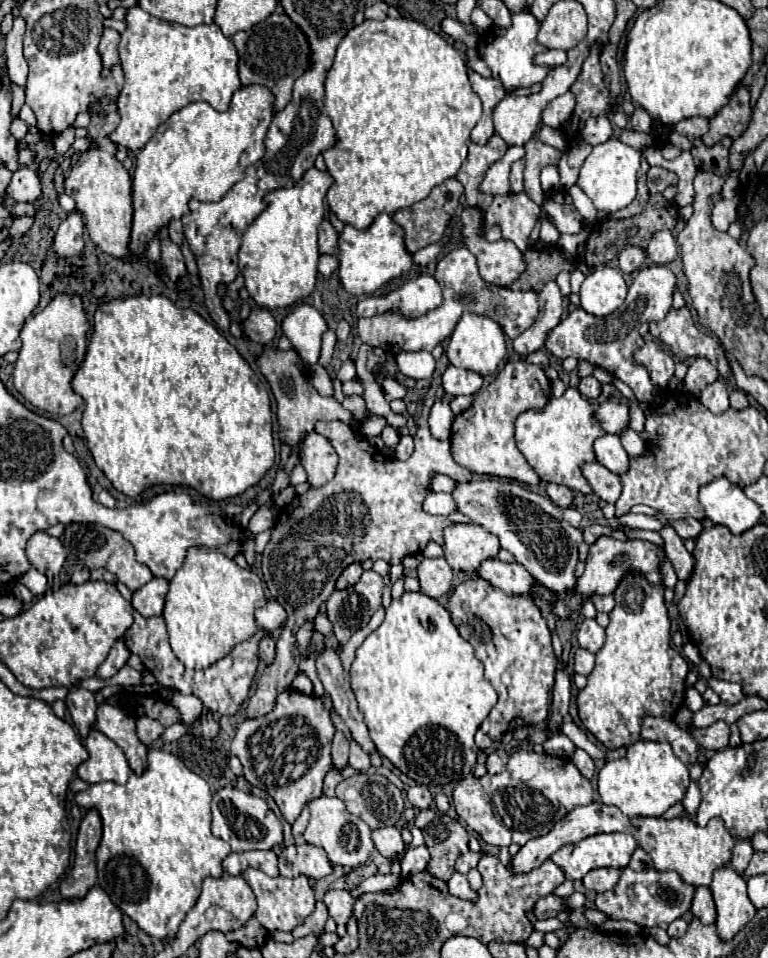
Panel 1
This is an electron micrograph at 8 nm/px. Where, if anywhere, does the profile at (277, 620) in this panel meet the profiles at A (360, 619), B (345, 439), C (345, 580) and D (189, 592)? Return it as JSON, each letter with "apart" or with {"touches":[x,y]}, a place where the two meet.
{"A":"apart","B":{"touches":[285,612]},"C":"apart","D":{"touches":[255,617]}}

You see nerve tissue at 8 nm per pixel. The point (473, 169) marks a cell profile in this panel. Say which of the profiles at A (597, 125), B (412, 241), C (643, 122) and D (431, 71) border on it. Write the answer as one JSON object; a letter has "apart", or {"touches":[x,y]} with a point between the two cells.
{"A":"apart","B":{"touches":[462,186]},"C":"apart","D":{"touches":[465,159]}}

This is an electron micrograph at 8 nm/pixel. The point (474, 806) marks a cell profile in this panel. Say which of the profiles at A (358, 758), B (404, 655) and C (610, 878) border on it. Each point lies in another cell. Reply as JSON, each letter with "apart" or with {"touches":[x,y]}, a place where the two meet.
{"A":"apart","B":{"touches":[462,778]},"C":"apart"}

